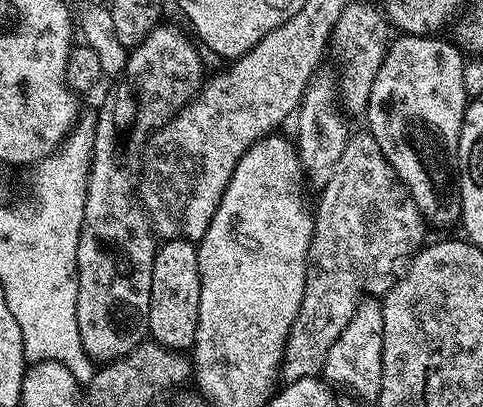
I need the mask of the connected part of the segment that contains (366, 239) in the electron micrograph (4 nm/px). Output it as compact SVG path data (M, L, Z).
M368 130L354 131L350 135L339 162L335 162L331 178L325 187L320 189L319 196L321 201L315 204L313 241L309 247L303 302L289 331L285 353L281 359L280 375L289 382L308 376L317 378L324 373L327 352L331 350L331 346L335 346L339 334L343 334L347 322L351 322L357 305L368 293L365 291L375 287L380 276L387 275L401 259L404 261L410 254L416 253L419 246L424 245L427 240L427 225L421 216L419 206L415 206L405 183L395 174L383 150L379 150L379 142L375 142Z

